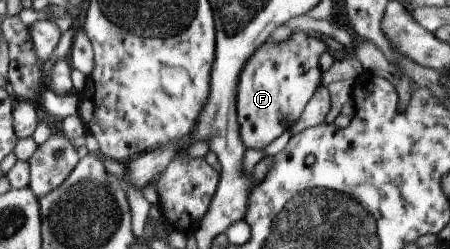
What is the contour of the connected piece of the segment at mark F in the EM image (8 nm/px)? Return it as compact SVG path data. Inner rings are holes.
M296 31L282 42L264 42L256 52L248 58L240 72L238 90L236 90L236 114L239 124L240 138L246 149L263 149L278 136L290 130L292 120L300 118L305 106L310 102L316 89L321 85L323 71L318 65L320 56L331 51L329 41L318 32Z

